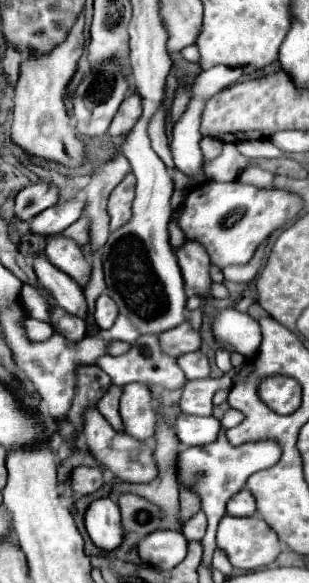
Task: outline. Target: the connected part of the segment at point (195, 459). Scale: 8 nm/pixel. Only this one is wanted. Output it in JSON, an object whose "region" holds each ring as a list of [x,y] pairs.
{"region":[[[224,429],[218,437],[216,443],[210,443],[206,447],[190,447],[180,451],[180,459],[178,459],[178,475],[180,481],[186,483],[188,487],[194,487],[200,493],[202,499],[202,511],[208,517],[208,533],[202,539],[202,547],[204,547],[204,555],[202,555],[202,563],[212,567],[212,553],[216,549],[216,525],[218,521],[226,515],[226,501],[236,495],[240,489],[244,489],[246,481],[250,475],[254,475],[256,471],[268,469],[272,467],[276,461],[280,459],[280,449],[274,441],[260,441],[260,443],[244,443],[244,445],[230,445]]]}

